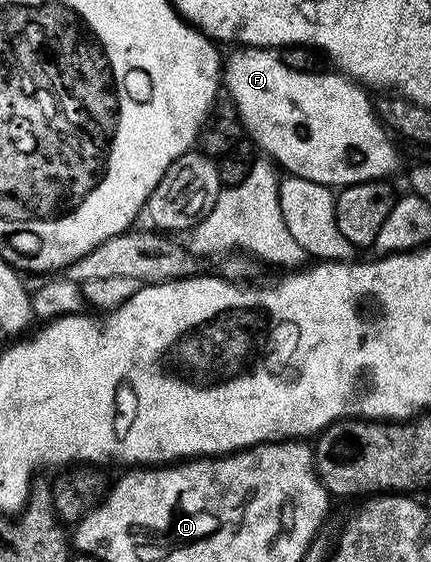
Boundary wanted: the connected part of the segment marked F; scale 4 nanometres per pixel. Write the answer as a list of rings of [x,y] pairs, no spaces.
[[[237,48],[223,62],[223,90],[228,101],[237,108],[244,133],[253,137],[253,142],[286,175],[315,180],[330,188],[357,185],[365,181],[392,179],[392,174],[401,166],[397,155],[398,143],[387,133],[377,116],[374,103],[353,79],[340,72],[333,74],[304,74],[292,70],[281,58],[276,58],[269,48]]]

